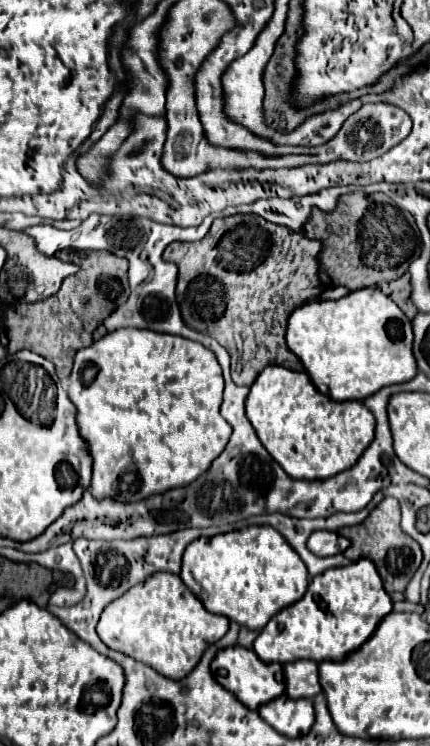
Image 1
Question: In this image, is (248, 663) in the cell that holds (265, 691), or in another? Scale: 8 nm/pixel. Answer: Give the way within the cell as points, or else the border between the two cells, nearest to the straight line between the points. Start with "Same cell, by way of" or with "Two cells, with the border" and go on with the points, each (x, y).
Same cell, by way of (252, 677)

